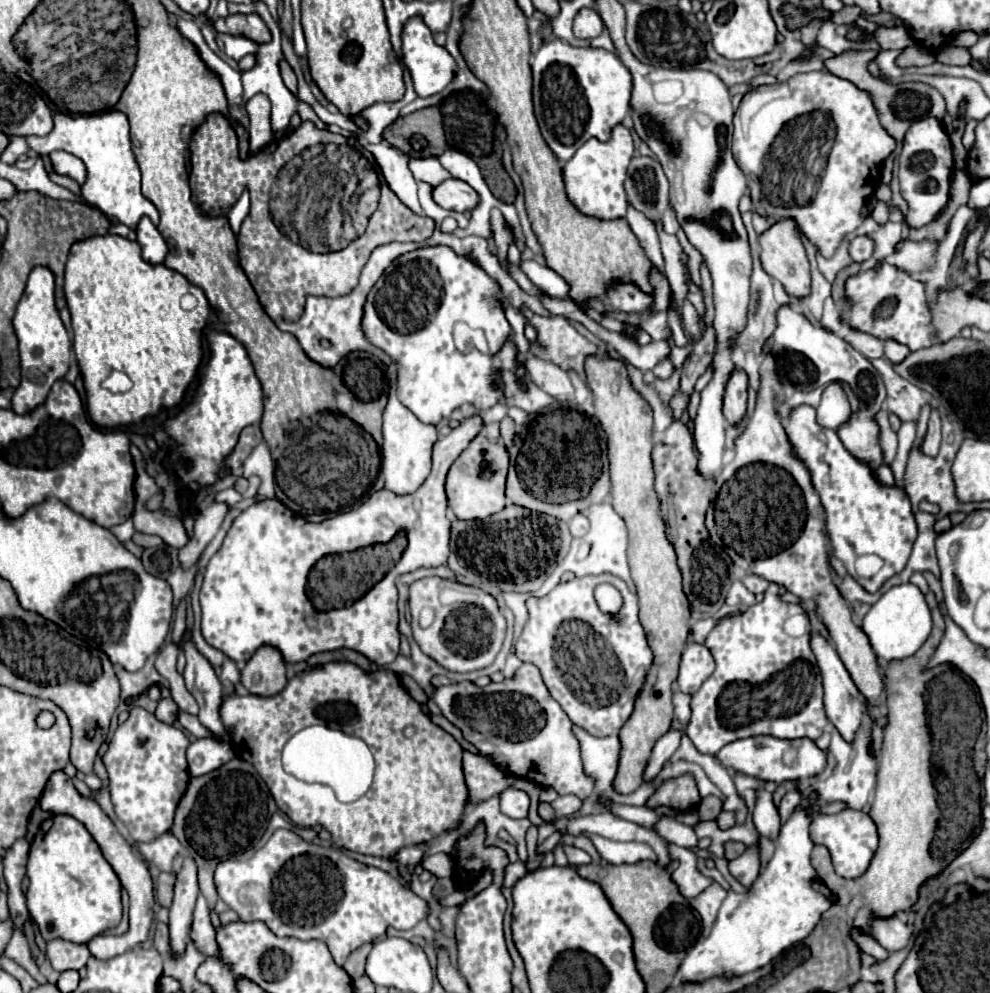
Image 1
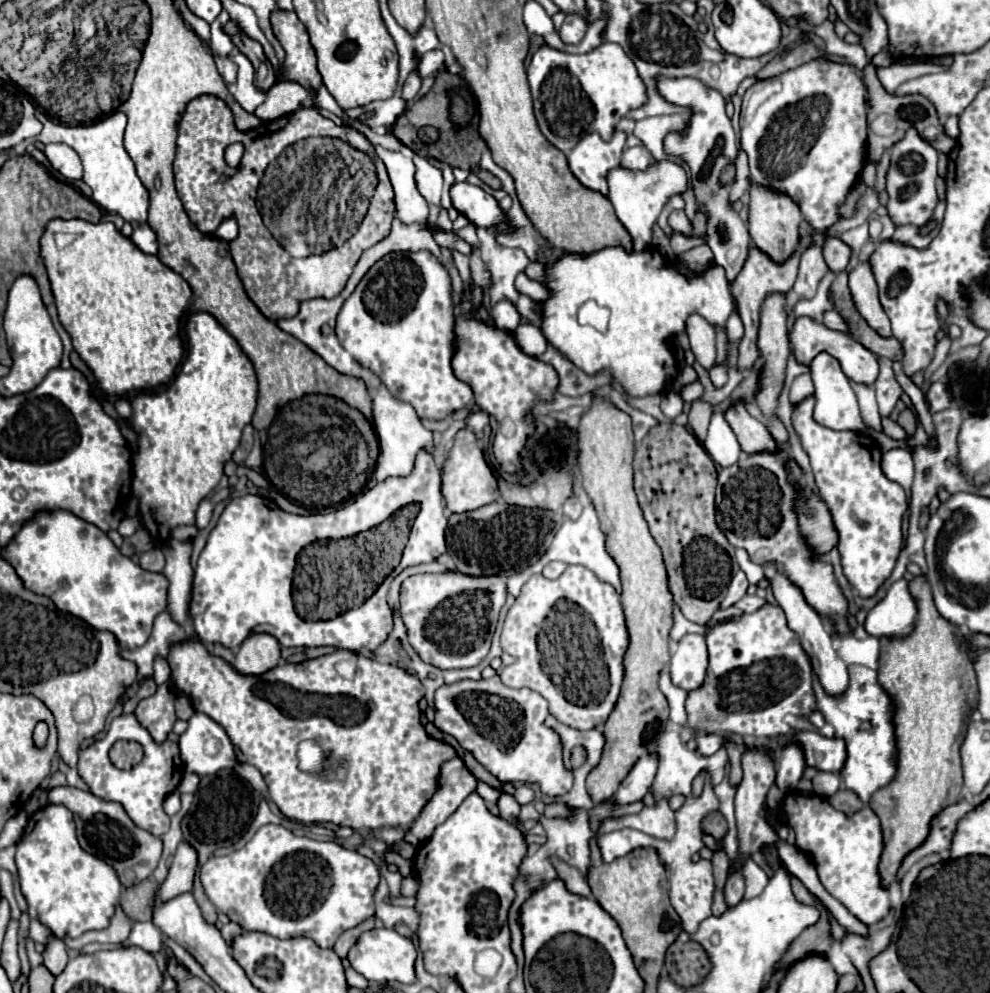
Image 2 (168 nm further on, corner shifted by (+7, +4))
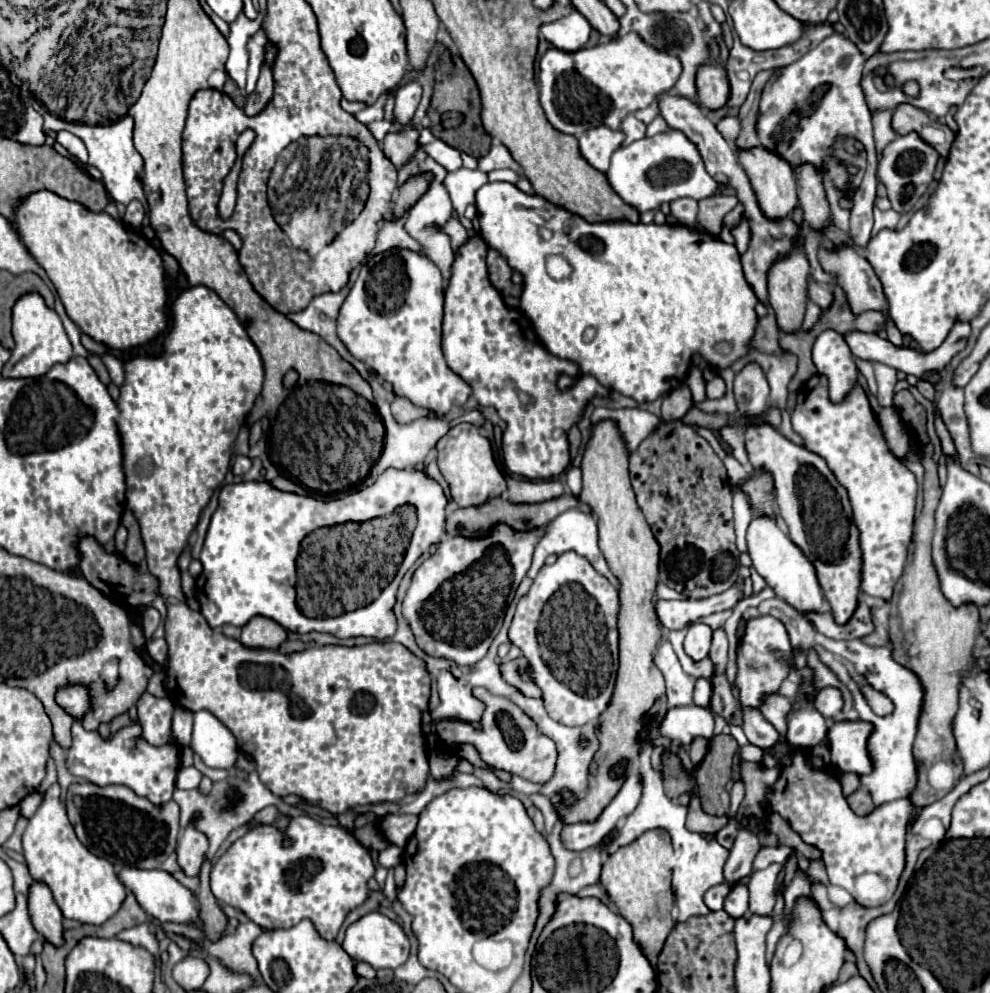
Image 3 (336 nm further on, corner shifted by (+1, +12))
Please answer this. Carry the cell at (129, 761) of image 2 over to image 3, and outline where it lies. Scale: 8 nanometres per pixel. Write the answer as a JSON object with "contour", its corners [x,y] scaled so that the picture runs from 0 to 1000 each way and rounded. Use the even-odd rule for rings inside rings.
{"contour":[[[143,699],[139,705],[139,727],[143,741],[154,751],[166,751],[174,745],[174,717],[176,709],[170,703]]]}

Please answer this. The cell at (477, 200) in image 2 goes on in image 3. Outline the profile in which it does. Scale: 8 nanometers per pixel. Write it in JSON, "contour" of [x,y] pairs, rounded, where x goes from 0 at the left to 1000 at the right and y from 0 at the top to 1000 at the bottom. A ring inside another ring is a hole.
{"contour":[[[493,183],[493,185],[489,185],[483,191],[483,195],[481,195],[481,209],[483,209],[485,234],[487,234],[487,240],[491,242],[491,246],[495,250],[503,252],[507,256],[507,260],[515,266],[515,270],[525,274],[527,280],[529,280],[529,290],[527,290],[527,298],[525,298],[525,310],[537,322],[537,326],[541,330],[541,336],[543,336],[545,344],[549,346],[549,350],[554,354],[558,354],[560,359],[572,361],[576,365],[582,365],[584,371],[586,371],[586,377],[600,379],[608,389],[612,389],[612,391],[616,391],[620,395],[626,395],[626,397],[642,403],[644,407],[659,405],[665,399],[681,393],[683,389],[687,389],[691,385],[693,375],[695,375],[695,365],[697,365],[697,361],[701,356],[707,356],[723,373],[737,371],[743,363],[747,363],[747,361],[752,361],[756,356],[758,342],[762,340],[764,324],[766,324],[766,318],[764,318],[764,312],[762,312],[764,306],[766,306],[766,300],[764,300],[760,288],[752,280],[745,252],[739,246],[729,244],[725,238],[719,238],[719,236],[707,234],[707,232],[697,232],[697,230],[693,230],[689,226],[661,226],[661,224],[657,224],[657,226],[648,226],[648,224],[638,226],[634,222],[600,224],[598,226],[598,224],[592,224],[590,220],[574,213],[572,209],[554,203],[552,199],[547,199],[543,195],[529,195],[525,189],[521,189],[515,183]],[[556,256],[564,256],[564,258],[570,258],[574,262],[574,266],[578,268],[578,276],[574,280],[560,282],[558,278],[554,278],[554,274],[552,274],[552,260]],[[594,328],[600,328],[604,332],[604,336],[602,336],[602,340],[598,344],[592,346],[592,344],[588,344],[588,334]],[[723,342],[739,342],[739,356],[727,359],[721,352]]]}

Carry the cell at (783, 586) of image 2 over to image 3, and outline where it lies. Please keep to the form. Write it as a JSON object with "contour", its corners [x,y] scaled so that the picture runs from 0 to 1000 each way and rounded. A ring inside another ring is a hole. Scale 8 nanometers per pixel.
{"contour":[[[776,518],[762,520],[762,524],[756,530],[754,544],[756,544],[756,558],[760,562],[760,570],[774,584],[774,588],[784,596],[786,602],[802,610],[806,616],[820,616],[830,610],[832,600],[820,566],[786,530],[786,524],[782,520],[776,520]]]}

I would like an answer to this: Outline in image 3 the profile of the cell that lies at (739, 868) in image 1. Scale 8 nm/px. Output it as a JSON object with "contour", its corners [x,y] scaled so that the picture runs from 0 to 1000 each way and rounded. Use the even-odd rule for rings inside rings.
{"contour":[[[752,890],[741,892],[731,906],[731,916],[743,926],[756,918],[756,894]]]}

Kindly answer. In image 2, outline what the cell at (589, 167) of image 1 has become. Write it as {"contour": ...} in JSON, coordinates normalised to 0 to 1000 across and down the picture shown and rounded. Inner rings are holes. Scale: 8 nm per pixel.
{"contour":[[[622,131],[614,143],[608,141],[602,133],[596,133],[574,153],[574,167],[588,187],[612,197],[612,177],[616,171],[626,167],[630,145],[632,135],[628,131]]]}

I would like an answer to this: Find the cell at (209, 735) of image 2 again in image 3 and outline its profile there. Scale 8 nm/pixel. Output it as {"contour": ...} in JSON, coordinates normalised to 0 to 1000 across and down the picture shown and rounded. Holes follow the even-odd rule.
{"contour":[[[210,715],[196,717],[196,737],[192,753],[212,773],[234,775],[240,761],[236,739]]]}

